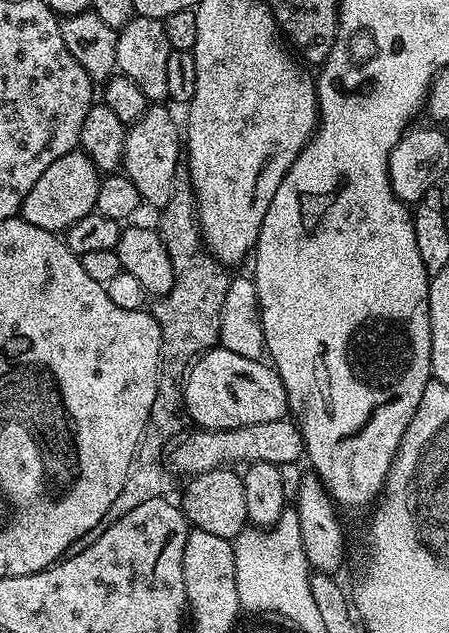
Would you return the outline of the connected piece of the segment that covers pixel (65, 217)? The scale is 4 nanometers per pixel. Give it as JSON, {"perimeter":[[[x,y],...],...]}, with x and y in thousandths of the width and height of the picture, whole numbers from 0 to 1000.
{"perimeter":[[[165,237],[140,243],[140,250],[122,250],[122,256],[96,269],[87,288],[69,294],[69,306],[60,306],[47,322],[45,346],[69,351],[69,357],[87,357],[87,363],[143,368],[147,360],[176,351],[176,344],[214,330],[227,283],[227,273],[189,240]]]}

